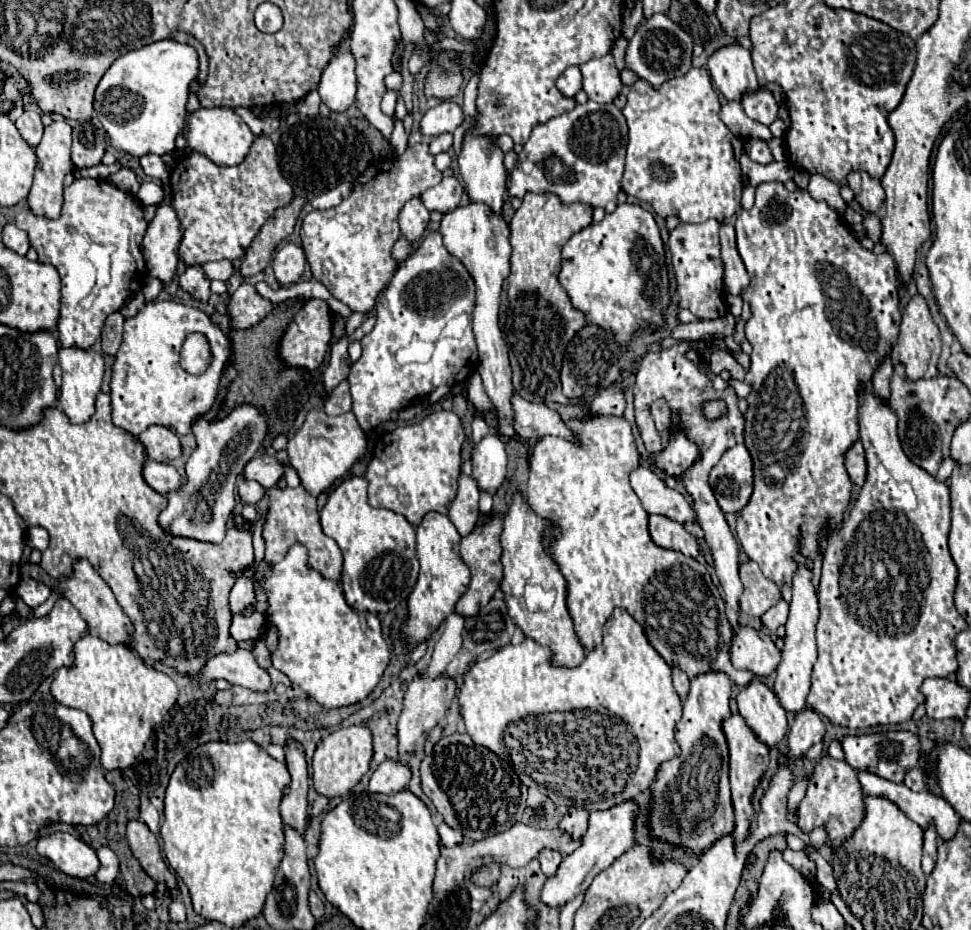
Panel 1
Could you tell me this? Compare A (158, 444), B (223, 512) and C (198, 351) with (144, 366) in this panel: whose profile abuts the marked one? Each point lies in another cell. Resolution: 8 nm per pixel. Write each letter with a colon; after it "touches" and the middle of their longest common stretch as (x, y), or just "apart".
A: touches (159, 425)
B: touches (194, 420)
C: touches (209, 351)

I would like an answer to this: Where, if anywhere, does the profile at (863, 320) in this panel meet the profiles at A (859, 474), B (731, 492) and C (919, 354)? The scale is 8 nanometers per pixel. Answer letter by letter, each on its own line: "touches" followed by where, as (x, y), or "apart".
A: touches (844, 463)
B: touches (753, 475)
C: touches (898, 333)

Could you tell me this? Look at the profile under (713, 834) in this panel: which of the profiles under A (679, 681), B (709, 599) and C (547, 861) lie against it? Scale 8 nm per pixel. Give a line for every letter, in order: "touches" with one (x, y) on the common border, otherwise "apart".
A: touches (688, 689)
B: touches (715, 669)
C: apart

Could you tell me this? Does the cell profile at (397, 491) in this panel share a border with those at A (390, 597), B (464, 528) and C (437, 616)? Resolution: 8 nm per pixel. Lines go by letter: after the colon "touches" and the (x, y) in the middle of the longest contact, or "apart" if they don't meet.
A: touches (382, 507)
B: touches (456, 492)
C: touches (429, 512)

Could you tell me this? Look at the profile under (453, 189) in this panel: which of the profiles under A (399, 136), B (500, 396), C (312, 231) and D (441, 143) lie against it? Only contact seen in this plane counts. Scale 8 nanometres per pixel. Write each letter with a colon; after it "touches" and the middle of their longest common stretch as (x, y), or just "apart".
A: apart
B: touches (451, 210)
C: touches (432, 186)
D: apart

